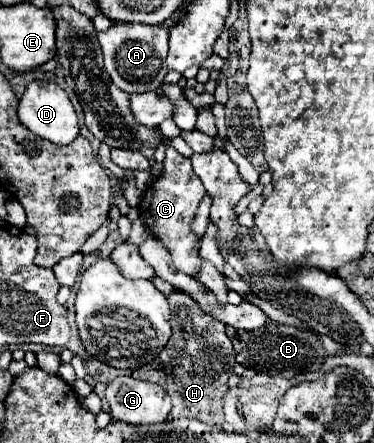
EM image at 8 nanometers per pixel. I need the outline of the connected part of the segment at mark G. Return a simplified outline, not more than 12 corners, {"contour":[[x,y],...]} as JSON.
{"contour":[[116,378],[104,392],[114,420],[156,424],[170,414],[168,392]]}

